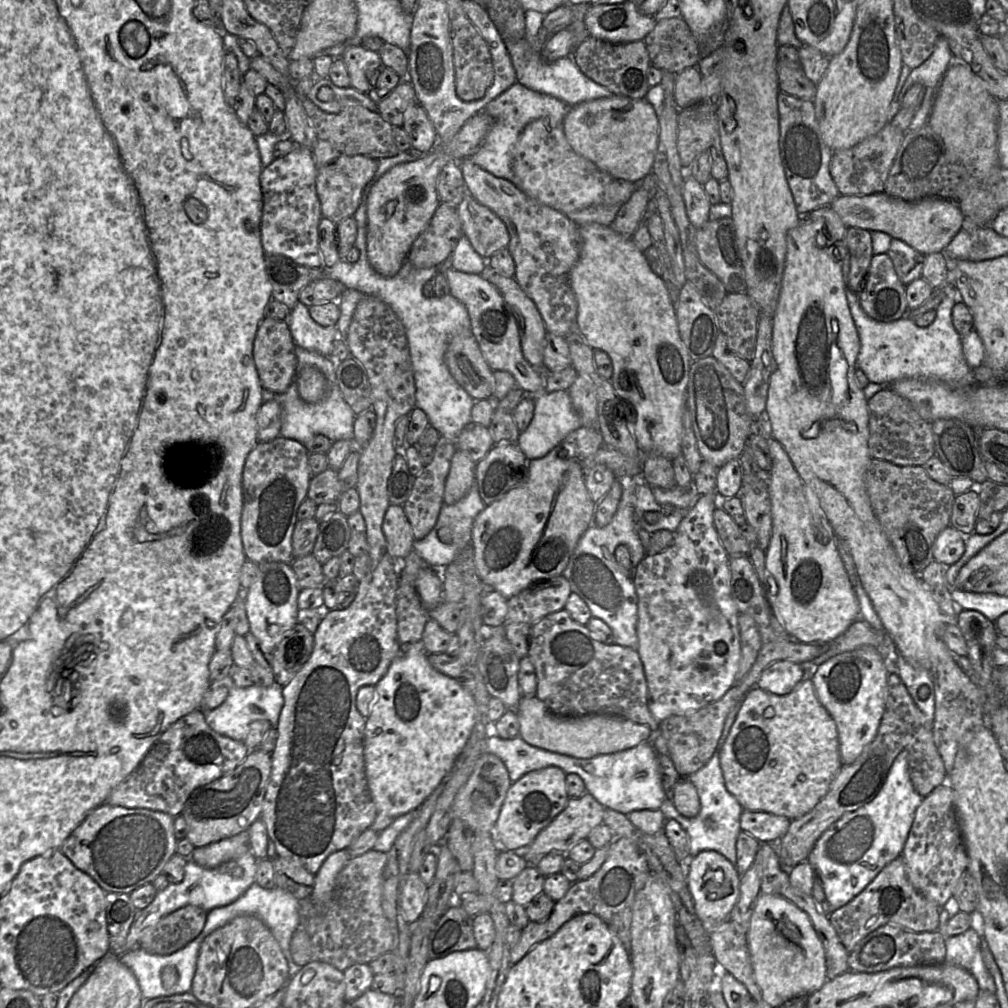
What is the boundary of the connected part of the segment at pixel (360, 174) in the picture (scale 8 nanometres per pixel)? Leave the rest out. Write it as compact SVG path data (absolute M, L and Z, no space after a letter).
M341 154L331 164L318 168L316 191L323 217L335 224L343 219L353 217L363 203L368 187L376 179L378 160L362 155L347 156Z

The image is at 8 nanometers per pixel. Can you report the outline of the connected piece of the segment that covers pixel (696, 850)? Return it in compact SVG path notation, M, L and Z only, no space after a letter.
M738 703L727 716L722 735L712 758L699 771L688 777L688 779L695 785L700 798L701 809L699 814L693 818L686 818L681 815L675 808L673 800L669 797L668 791L665 787L665 801L660 809L667 820L676 820L687 832L689 836L690 858L696 856L702 851L712 850L725 856L735 866L737 861L736 842L742 831L740 818L744 808L726 788L723 772L720 766L720 755L739 709L740 703Z

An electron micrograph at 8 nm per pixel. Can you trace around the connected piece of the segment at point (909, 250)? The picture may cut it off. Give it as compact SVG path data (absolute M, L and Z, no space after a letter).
M893 238L887 254L893 262L900 281L905 286L922 278L925 256L907 243Z

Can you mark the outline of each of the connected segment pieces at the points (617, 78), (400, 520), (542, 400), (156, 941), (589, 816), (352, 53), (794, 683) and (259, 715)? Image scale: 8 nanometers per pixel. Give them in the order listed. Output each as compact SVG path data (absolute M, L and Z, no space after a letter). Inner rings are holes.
M588 36L575 47L569 57L572 57L585 76L604 86L615 96L644 99L650 89L647 74L651 62L644 41L614 44Z
M390 505L385 512L382 530L390 554L396 560L405 559L413 549L415 538L402 506Z
M543 391L534 397L534 415L526 430L518 437L518 445L528 460L539 459L548 455L572 431L582 426L575 412L568 391Z
M183 906L147 928L139 940L138 947L151 954L173 954L201 934L207 913L198 906Z
M588 792L578 798L569 798L565 808L554 820L542 829L533 842L524 849L524 858L529 865L536 866L537 862L549 853L566 854L576 843L588 838L590 832L603 823L604 807Z
M358 45L348 48L341 58L347 68L351 86L361 93L367 93L372 87L369 74L383 67L379 53Z
M779 660L762 672L756 686L782 696L791 693L806 677L807 673L800 664Z
M277 683L267 688L256 685L246 688L233 686L220 706L205 712L205 721L215 732L233 740L244 741L249 733L249 725L256 720L267 720L277 730L283 706L283 687ZM254 707L258 707L260 712L254 712Z

